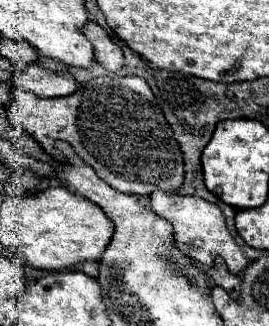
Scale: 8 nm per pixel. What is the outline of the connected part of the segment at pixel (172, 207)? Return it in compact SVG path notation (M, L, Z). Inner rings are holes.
M154 191L148 197L148 205L150 205L150 211L158 213L162 219L166 219L172 225L174 241L176 241L178 249L182 249L184 255L188 255L194 261L198 261L202 265L208 265L208 267L214 263L214 257L218 255L226 261L226 265L232 273L240 273L248 265L248 259L244 257L240 247L234 243L230 231L226 229L224 215L222 215L222 211L216 203L204 201L202 197L196 197L196 195Z

